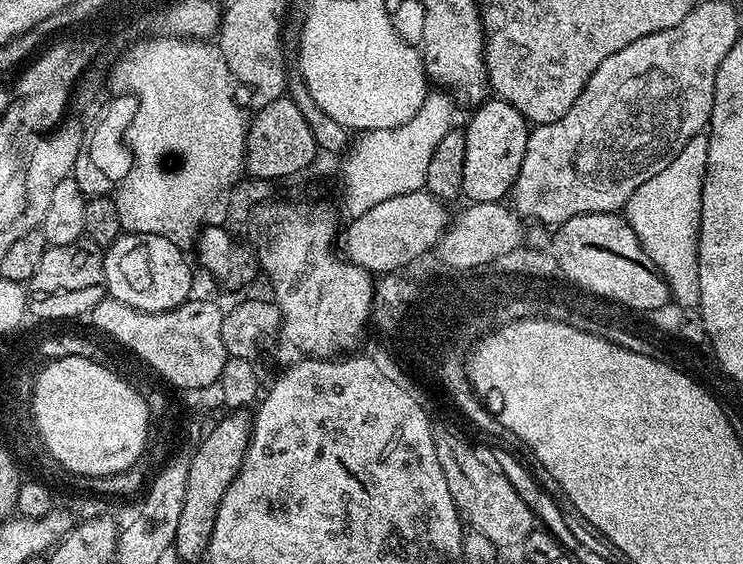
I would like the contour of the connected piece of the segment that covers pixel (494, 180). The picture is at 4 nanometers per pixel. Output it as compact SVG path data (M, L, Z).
M491 98L472 116L468 128L463 129L466 138L466 154L462 162L460 175L460 191L465 201L473 204L494 204L503 201L511 193L514 182L518 178L518 170L522 166L522 158L526 158L526 142L530 125L524 115L510 102L499 98Z

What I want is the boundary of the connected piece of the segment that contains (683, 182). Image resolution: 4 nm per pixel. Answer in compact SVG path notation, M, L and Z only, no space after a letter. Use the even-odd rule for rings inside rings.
M707 135L690 138L690 142L686 142L682 150L678 150L678 158L674 158L665 168L658 170L658 174L642 182L642 186L638 186L634 194L630 194L628 203L622 209L629 226L640 240L640 245L656 265L656 271L672 279L677 296L685 303L700 303L696 239L700 233L702 186L707 157Z

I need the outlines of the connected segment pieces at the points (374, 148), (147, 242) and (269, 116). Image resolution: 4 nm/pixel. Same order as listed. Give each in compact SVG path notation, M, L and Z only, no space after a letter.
M444 90L429 91L428 97L422 102L418 114L397 128L369 128L361 131L360 136L351 141L350 147L343 153L344 161L340 164L340 188L344 191L344 208L349 217L366 214L366 210L374 210L378 202L386 202L390 198L398 198L398 194L410 194L424 188L426 170L430 170L430 158L442 137L454 126L452 120L456 116L453 97Z
M124 232L104 252L104 286L107 295L143 312L173 312L193 295L192 268L174 242L154 234Z
M290 98L275 100L270 102L270 106L259 109L255 115L256 117L251 117L244 147L244 166L249 177L282 182L287 176L292 176L295 172L300 172L315 162L316 156L318 157L316 139L306 118L302 118L302 110L298 110L293 100Z

